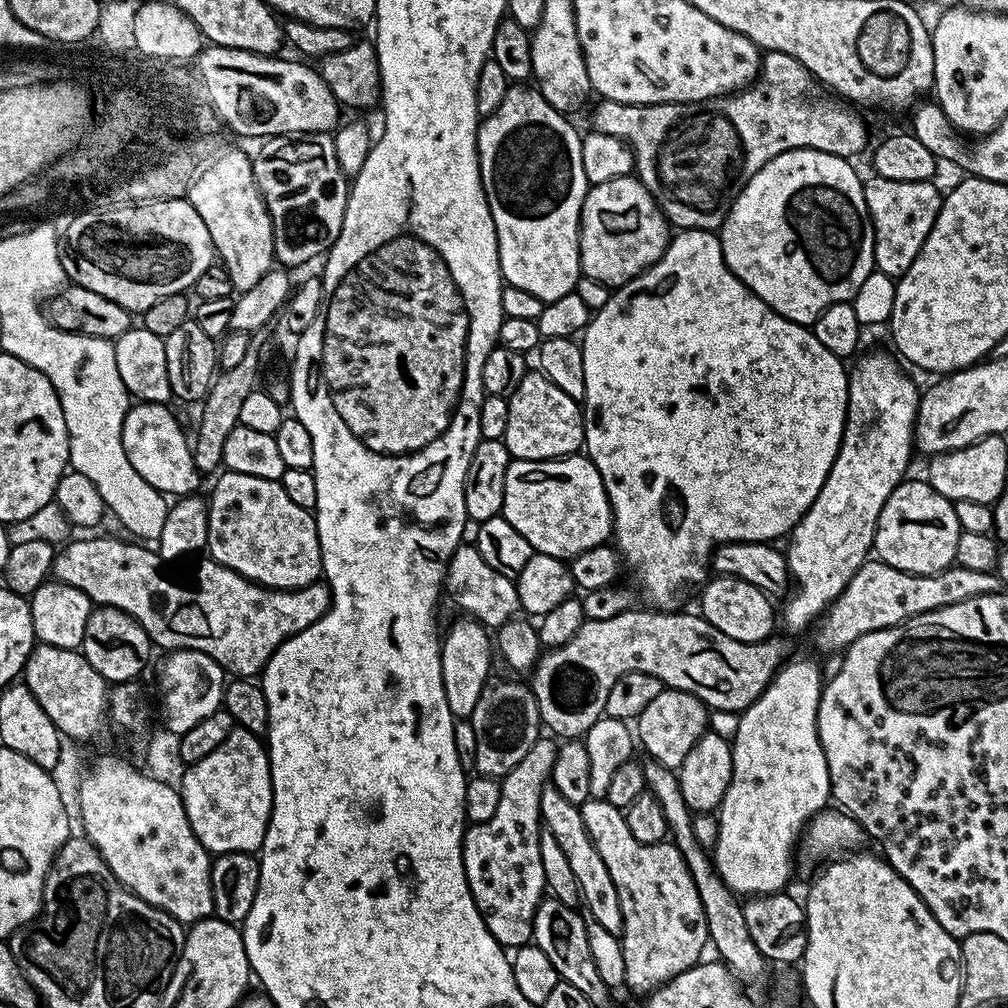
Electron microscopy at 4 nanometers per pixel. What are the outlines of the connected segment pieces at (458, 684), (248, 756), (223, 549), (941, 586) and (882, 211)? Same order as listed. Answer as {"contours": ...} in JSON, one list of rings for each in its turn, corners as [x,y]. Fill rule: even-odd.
{"contours":[[[[475,618],[456,621],[449,632],[445,631],[440,645],[442,658],[442,680],[446,690],[446,702],[450,702],[452,715],[457,718],[471,717],[478,698],[482,698],[484,687],[490,683],[494,640],[489,629]],[[489,675],[489,676],[488,676]]],[[[237,726],[232,729],[232,732],[226,738],[226,742],[222,742],[222,746],[218,746],[218,750],[206,754],[206,758],[202,758],[202,762],[191,765],[187,771],[188,773],[184,776],[184,785],[179,785],[178,791],[181,798],[184,799],[186,818],[190,818],[190,826],[194,830],[198,842],[202,842],[202,846],[209,854],[226,852],[259,853],[264,847],[266,830],[268,829],[270,818],[272,817],[272,775],[270,774],[270,766],[268,765],[268,749],[265,741],[261,739],[261,737],[255,736],[253,732],[249,732],[247,728]]],[[[225,471],[216,492],[207,501],[207,555],[264,588],[305,588],[321,579],[324,559],[320,553],[315,515],[298,506],[279,480],[254,478]]],[[[869,558],[856,571],[854,578],[850,578],[846,590],[842,590],[839,598],[828,607],[827,612],[815,625],[816,644],[824,654],[843,653],[855,640],[862,638],[862,634],[889,628],[918,614],[950,606],[966,598],[974,598],[987,592],[998,592],[1001,588],[999,576],[992,572],[953,566],[923,576],[898,570],[894,566],[884,564],[879,558]]],[[[875,174],[864,180],[864,197],[868,207],[868,219],[872,225],[874,242],[875,271],[884,276],[899,278],[910,270],[914,258],[922,250],[930,230],[940,213],[942,192],[935,188],[935,183],[894,182]]]]}

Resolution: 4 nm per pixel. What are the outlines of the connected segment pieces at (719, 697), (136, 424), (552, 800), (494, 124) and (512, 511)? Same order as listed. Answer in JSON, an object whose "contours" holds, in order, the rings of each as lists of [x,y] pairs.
{"contours":[[[[688,610],[632,611],[601,620],[585,619],[570,642],[547,649],[537,660],[530,687],[540,707],[541,725],[547,731],[549,728],[553,737],[583,738],[604,715],[610,686],[622,674],[654,674],[665,688],[694,694],[709,709],[739,714],[764,693],[786,660],[784,644],[777,638],[757,644],[734,642],[722,630],[710,626],[703,616],[691,616]]],[[[139,401],[129,407],[126,418],[123,420],[122,430],[122,444],[127,460],[144,481],[149,482],[150,486],[154,486],[165,496],[171,496],[176,488],[197,491],[200,479],[202,479],[189,439],[187,442],[180,424],[170,408],[165,403]]],[[[551,782],[544,785],[542,798],[540,799],[540,819],[543,827],[552,831],[554,838],[558,841],[558,846],[566,854],[566,859],[570,861],[570,870],[580,887],[580,899],[587,915],[594,918],[603,929],[610,934],[623,937],[624,919],[622,918],[622,902],[618,898],[618,890],[614,886],[614,878],[610,878],[610,870],[606,870],[606,862],[602,862],[602,854],[594,846],[590,834],[586,830],[586,822],[582,822],[580,805],[574,802],[566,802],[562,794]]],[[[524,84],[509,85],[502,102],[499,103],[495,111],[479,121],[476,129],[476,149],[480,159],[480,177],[482,178],[482,186],[486,194],[486,202],[490,206],[490,214],[494,218],[494,226],[496,227],[500,275],[509,289],[517,288],[518,291],[525,292],[526,295],[540,300],[539,302],[547,302],[575,292],[577,282],[582,279],[582,269],[580,266],[580,211],[584,205],[584,199],[590,185],[586,178],[586,170],[582,170],[581,133],[576,133],[576,128],[568,121],[571,119],[567,115],[560,113],[546,102],[539,89],[528,87],[532,86]]],[[[573,454],[558,460],[513,459],[506,470],[504,483],[504,510],[502,515],[526,542],[530,542],[533,553],[550,554],[565,562],[600,544],[608,544],[612,536],[612,507],[602,482],[602,474],[587,455]]]]}

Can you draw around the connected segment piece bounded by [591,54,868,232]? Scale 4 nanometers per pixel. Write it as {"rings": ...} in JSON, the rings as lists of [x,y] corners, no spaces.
{"rings":[[[778,54],[775,57],[778,68],[778,78],[759,77],[755,82],[749,84],[747,88],[741,89],[737,93],[731,93],[726,97],[716,97],[713,100],[703,100],[699,104],[692,103],[664,103],[664,104],[622,104],[612,101],[601,101],[600,106],[595,110],[592,116],[593,131],[610,134],[612,137],[618,137],[624,141],[632,150],[634,170],[637,179],[650,190],[652,197],[655,198],[656,204],[659,205],[664,217],[668,220],[669,225],[673,229],[683,230],[686,228],[700,228],[703,232],[716,232],[724,225],[725,218],[728,217],[728,208],[732,201],[743,188],[751,176],[758,174],[758,170],[763,164],[772,161],[778,154],[788,151],[790,148],[817,148],[823,152],[829,152],[835,156],[845,158],[856,158],[856,155],[863,150],[868,144],[868,128],[864,125],[864,120],[860,116],[855,116],[848,107],[845,106],[839,99],[831,98],[832,100],[812,100],[810,94],[810,82],[812,83],[811,75],[805,71],[796,59],[789,56]]]}

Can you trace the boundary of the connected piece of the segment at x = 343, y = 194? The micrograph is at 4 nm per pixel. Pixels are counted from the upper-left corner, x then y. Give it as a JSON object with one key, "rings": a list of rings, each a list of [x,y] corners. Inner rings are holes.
{"rings":[[[320,134],[315,138],[288,138],[277,144],[280,145],[277,146],[276,152],[268,152],[264,160],[257,159],[253,163],[252,172],[262,189],[268,212],[275,218],[272,221],[275,259],[281,265],[292,269],[298,267],[299,264],[310,263],[320,251],[321,255],[338,238],[344,221],[350,180],[340,169],[338,158],[335,157],[335,142],[331,135]]]}

